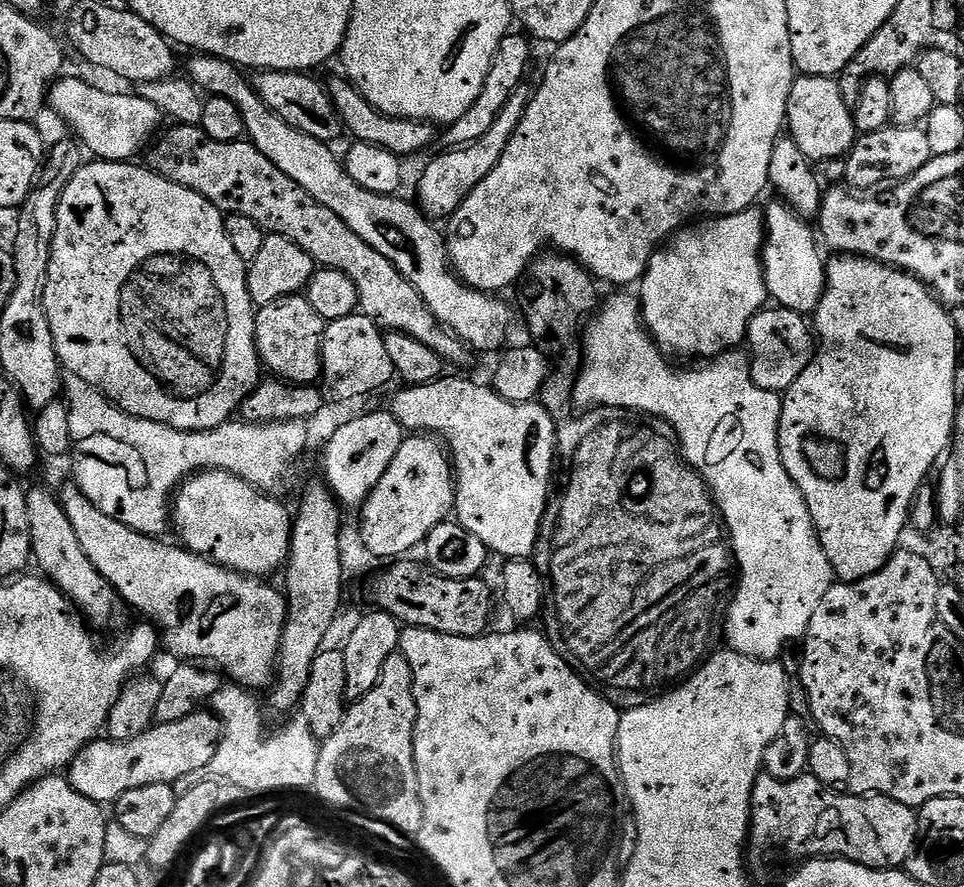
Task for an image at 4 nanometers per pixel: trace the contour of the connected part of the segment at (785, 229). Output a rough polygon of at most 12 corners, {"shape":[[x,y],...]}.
{"shape":[[783,202],[763,217],[762,267],[779,307],[815,313],[825,257]]}

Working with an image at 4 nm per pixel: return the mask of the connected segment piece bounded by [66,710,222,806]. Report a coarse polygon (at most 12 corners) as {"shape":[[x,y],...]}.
{"shape":[[197,710],[126,742],[97,738],[68,765],[108,806],[175,785],[216,756],[220,717]]}

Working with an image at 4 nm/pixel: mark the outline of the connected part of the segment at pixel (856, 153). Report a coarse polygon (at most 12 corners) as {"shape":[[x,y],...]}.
{"shape":[[923,127],[865,132],[846,157],[853,189],[909,180],[932,158]]}

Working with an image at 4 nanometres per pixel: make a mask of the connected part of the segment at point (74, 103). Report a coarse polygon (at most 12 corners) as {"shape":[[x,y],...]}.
{"shape":[[67,76],[47,103],[97,161],[131,161],[162,109]]}

